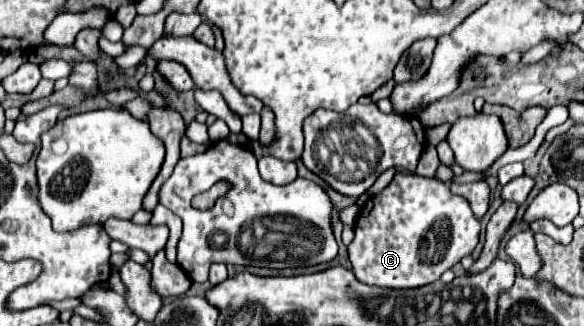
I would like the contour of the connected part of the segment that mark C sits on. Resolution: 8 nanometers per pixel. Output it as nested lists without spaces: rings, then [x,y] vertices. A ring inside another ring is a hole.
[[[398,171],[382,193],[366,201],[356,217],[354,233],[348,257],[358,281],[390,289],[416,289],[438,281],[444,271],[474,251],[480,223],[466,199],[454,195],[440,179]]]

